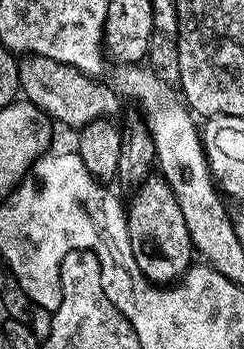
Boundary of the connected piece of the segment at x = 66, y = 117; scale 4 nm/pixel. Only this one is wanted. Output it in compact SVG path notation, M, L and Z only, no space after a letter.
M39 54L23 57L18 64L18 84L25 101L35 105L55 123L81 128L92 124L92 120L113 119L114 113L124 105L113 85L105 86L97 77L84 74L68 64L41 58Z

